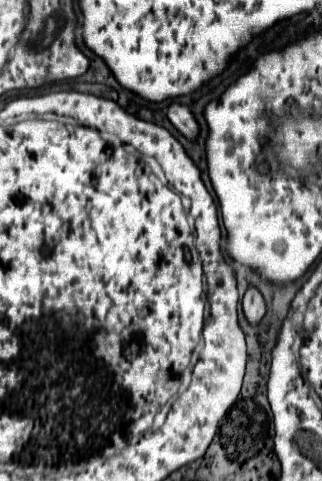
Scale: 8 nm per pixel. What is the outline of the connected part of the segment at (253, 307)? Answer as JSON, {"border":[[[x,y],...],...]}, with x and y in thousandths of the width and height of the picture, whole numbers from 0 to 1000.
{"border":[[[776,595],[776,599],[764,603],[764,611],[758,611],[758,620],[752,620],[752,640],[758,640],[758,653],[770,657],[770,665],[776,665],[783,674],[795,674],[795,669],[820,657],[826,636],[820,636],[820,620],[814,620],[814,611],[807,611],[801,599]]]}

